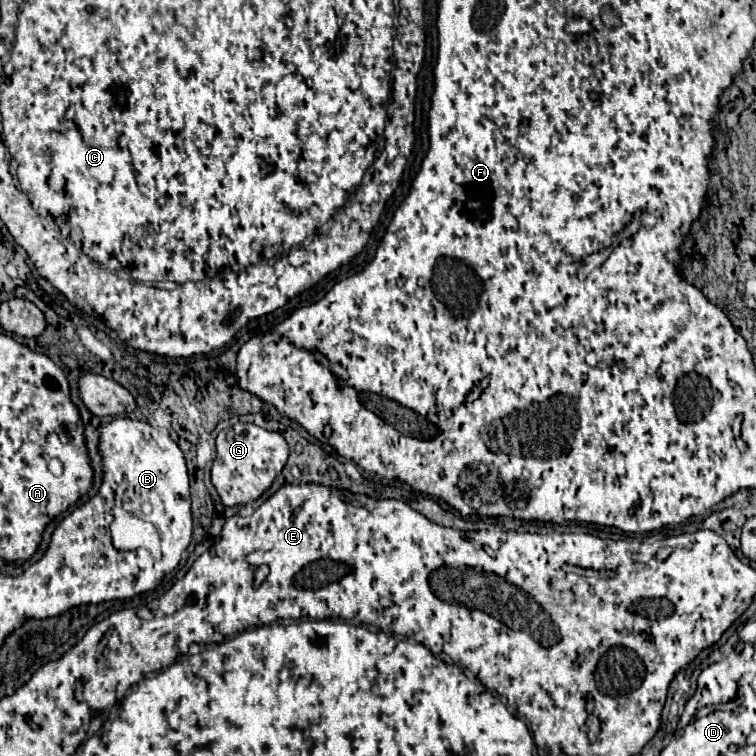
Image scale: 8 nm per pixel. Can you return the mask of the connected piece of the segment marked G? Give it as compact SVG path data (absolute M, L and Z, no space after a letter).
M236 422L216 436L216 460L211 467L211 482L224 506L248 504L258 500L282 472L288 460L288 444L280 432L268 432L256 424Z

